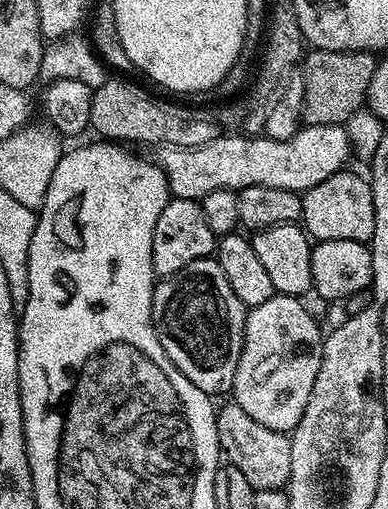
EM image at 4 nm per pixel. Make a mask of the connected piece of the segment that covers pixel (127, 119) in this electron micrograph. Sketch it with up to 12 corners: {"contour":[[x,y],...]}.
{"contour":[[128,78],[92,93],[90,128],[108,142],[206,146],[196,112]]}

